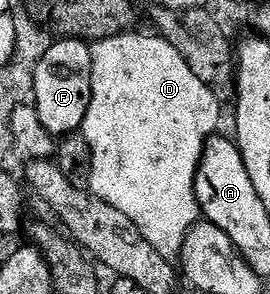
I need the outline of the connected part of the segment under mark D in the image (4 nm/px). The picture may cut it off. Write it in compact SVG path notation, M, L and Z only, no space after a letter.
M138 31L126 32L124 36L100 40L91 49L93 58L91 101L81 129L84 138L89 142L91 151L90 191L94 192L97 198L109 202L109 206L117 206L117 210L121 210L121 214L125 214L125 218L129 218L129 222L133 222L133 226L137 226L137 230L145 234L145 242L149 242L149 246L153 246L157 254L161 254L166 260L175 262L183 255L183 243L189 230L201 220L199 203L195 197L195 175L199 169L199 160L203 156L204 146L212 136L216 135L218 128L215 127L219 124L221 101L219 97L212 94L209 86L205 86L205 82L201 82L201 78L197 78L197 74L193 74L193 70L189 70L185 58L181 58L181 54L177 54L177 50L173 50L173 46L169 46L169 42L165 42L162 36L158 34L139 35Z

